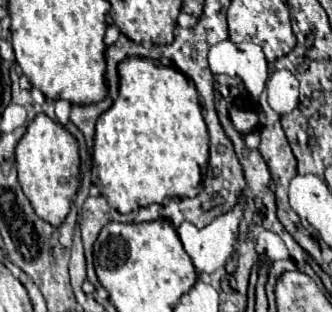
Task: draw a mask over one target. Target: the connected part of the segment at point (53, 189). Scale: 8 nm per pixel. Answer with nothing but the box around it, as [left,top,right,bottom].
[16,115,80,227]

